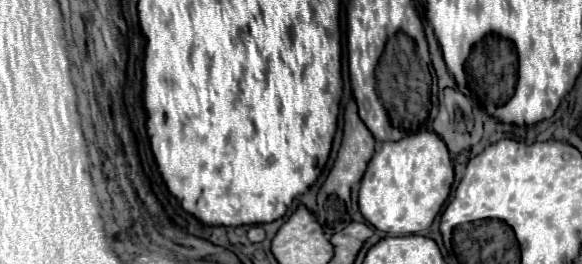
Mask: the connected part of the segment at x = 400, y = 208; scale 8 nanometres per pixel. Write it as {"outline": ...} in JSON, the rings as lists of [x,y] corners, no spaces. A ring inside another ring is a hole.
{"outline":[[[428,129],[409,133],[399,141],[387,141],[375,143],[375,153],[368,163],[368,169],[364,173],[364,179],[360,183],[358,191],[358,205],[364,219],[374,225],[376,229],[388,233],[388,235],[412,235],[426,231],[434,217],[440,213],[444,201],[450,195],[450,185],[454,181],[454,169],[448,155],[448,149],[444,141]]]}

